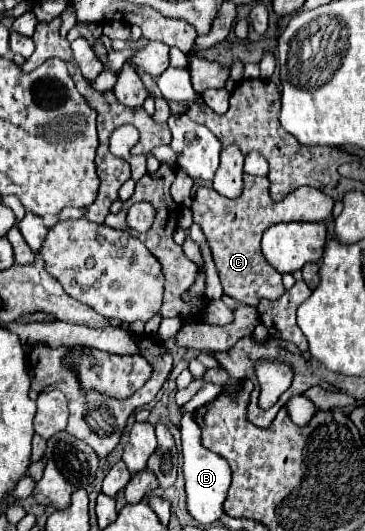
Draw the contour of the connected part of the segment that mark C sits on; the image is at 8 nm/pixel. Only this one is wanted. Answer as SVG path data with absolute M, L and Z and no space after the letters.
M243 175L243 193L237 199L227 199L215 193L211 187L199 187L191 203L193 221L201 225L207 243L213 253L213 261L223 285L223 293L251 307L259 307L261 299L277 301L285 287L281 283L281 273L275 271L261 253L261 235L267 227L285 221L327 221L333 213L335 201L319 189L299 187L287 201L275 203L269 197L269 179Z

